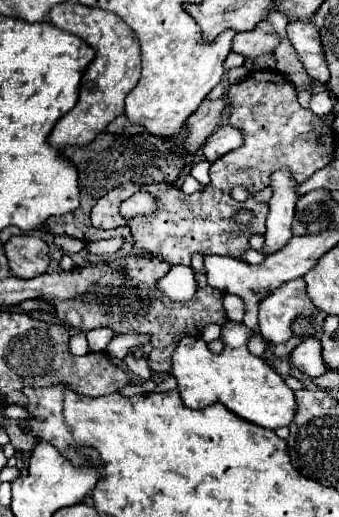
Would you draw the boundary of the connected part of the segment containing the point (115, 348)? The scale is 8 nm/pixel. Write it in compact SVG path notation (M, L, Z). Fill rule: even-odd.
M145 334L115 336L115 338L109 342L105 354L111 356L111 358L115 358L115 360L123 360L123 358L127 356L129 348L133 348L133 346L141 346L141 344L145 344L145 342L149 342L149 336L145 336Z

